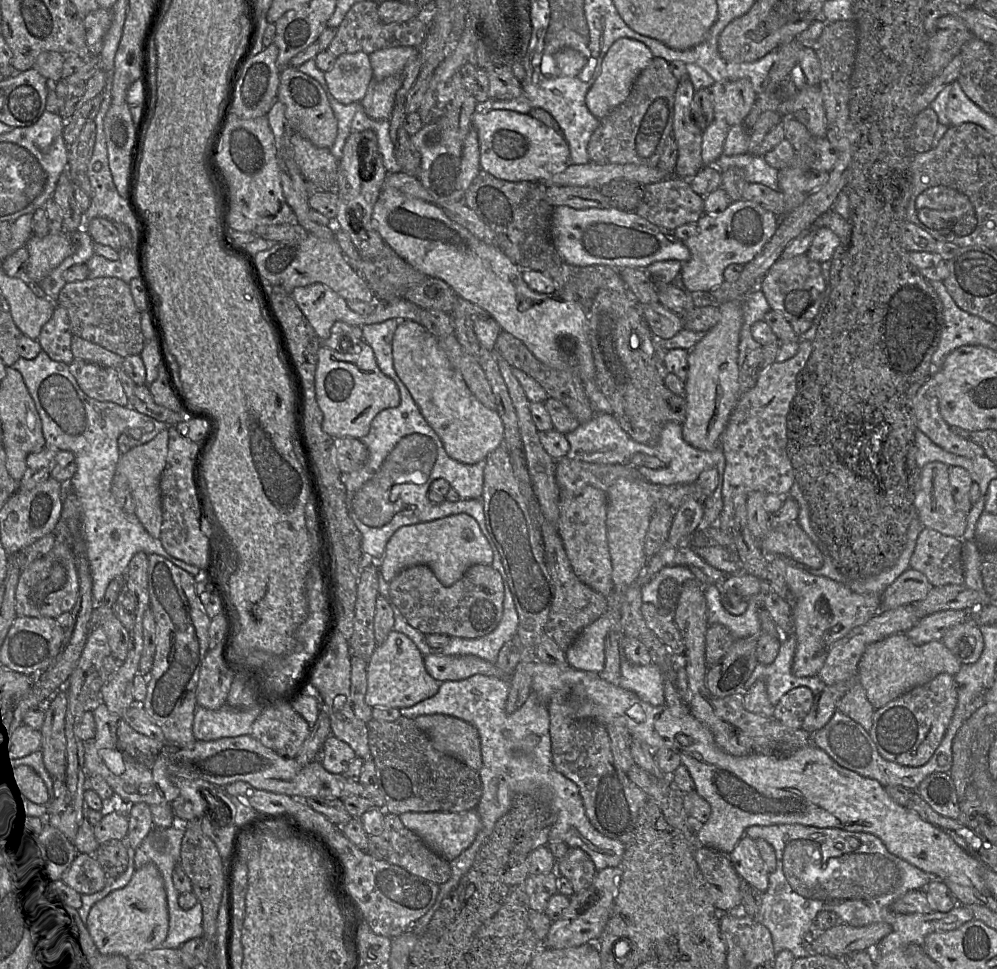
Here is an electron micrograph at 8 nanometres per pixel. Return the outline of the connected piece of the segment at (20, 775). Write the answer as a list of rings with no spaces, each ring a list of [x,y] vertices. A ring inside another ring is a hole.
[[[22,768],[8,772],[7,781],[25,801],[32,805],[43,806],[49,799],[42,780],[30,769]]]

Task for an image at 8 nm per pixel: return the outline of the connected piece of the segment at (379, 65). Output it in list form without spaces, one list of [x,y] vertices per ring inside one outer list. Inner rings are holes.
[[[392,47],[371,53],[369,60],[374,79],[401,75],[405,66],[419,55],[419,50],[413,47]]]

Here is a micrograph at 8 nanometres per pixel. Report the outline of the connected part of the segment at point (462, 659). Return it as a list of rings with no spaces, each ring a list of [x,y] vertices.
[[[432,652],[424,656],[424,665],[427,672],[437,681],[459,681],[476,674],[509,680],[512,675],[507,675],[495,664],[473,655],[449,656],[440,652]]]

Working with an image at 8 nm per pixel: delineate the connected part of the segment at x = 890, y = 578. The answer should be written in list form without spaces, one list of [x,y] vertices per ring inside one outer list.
[[[917,517],[912,520],[907,530],[904,549],[894,566],[866,579],[849,580],[845,585],[859,594],[882,594],[890,584],[910,568],[910,559],[915,549],[917,538],[923,528]]]

